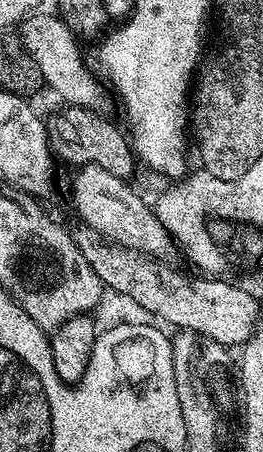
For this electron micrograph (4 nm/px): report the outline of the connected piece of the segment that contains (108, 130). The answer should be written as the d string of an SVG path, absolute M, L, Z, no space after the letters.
M63 104L60 107L60 110L45 122L58 153L63 153L69 161L75 162L74 164L100 166L105 168L105 172L113 172L113 176L130 179L135 166L137 167L137 159L128 137L124 133L122 135L109 119L102 118L102 113L80 106Z

